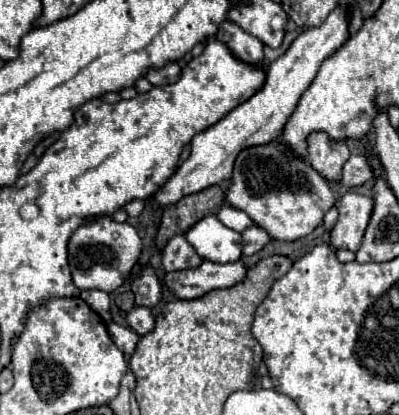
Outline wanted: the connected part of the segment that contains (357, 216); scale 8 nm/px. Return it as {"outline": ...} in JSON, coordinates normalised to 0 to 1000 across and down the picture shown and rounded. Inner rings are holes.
{"outline":[[[867,463],[847,487],[847,535],[832,549],[827,578],[837,598],[872,598],[892,607],[907,588],[912,554],[927,535],[937,482],[897,463]]]}

